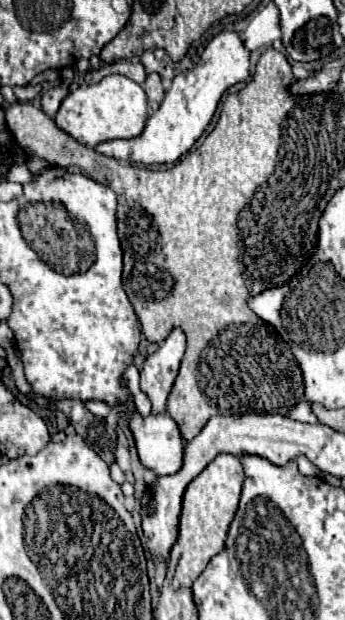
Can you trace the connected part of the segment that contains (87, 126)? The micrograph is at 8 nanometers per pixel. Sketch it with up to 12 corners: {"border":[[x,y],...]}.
{"border":[[109,75],[71,91],[55,115],[81,145],[137,137],[147,95]]}

